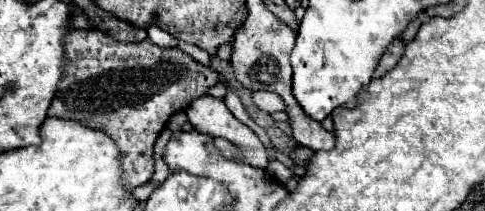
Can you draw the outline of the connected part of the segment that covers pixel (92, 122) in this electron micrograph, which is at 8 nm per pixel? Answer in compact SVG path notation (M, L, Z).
M75 29L69 33L65 41L67 49L67 73L59 85L59 93L51 103L51 113L57 117L71 117L83 121L83 125L93 129L103 129L111 137L115 137L117 145L121 147L121 165L123 177L131 189L137 185L145 185L155 171L153 163L153 145L159 133L165 129L169 117L177 111L187 109L187 105L207 95L211 87L219 83L219 73L207 65L197 63L193 57L183 53L179 47L159 47L149 39L139 43L121 43L111 35L99 29Z

